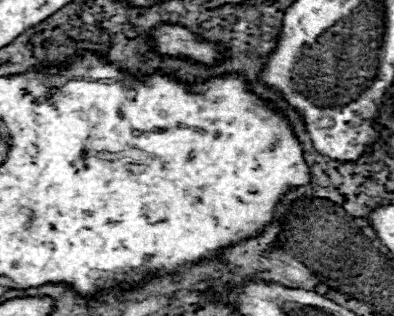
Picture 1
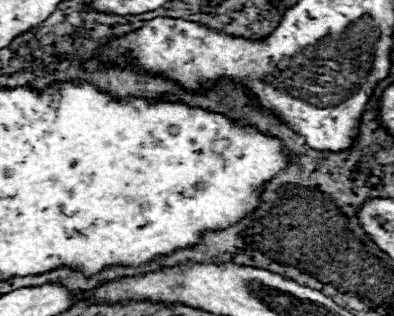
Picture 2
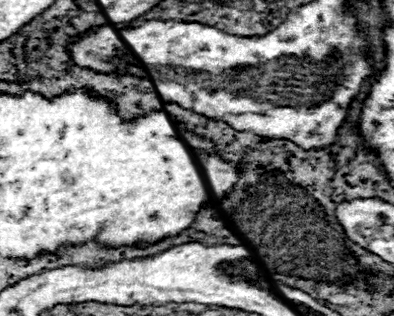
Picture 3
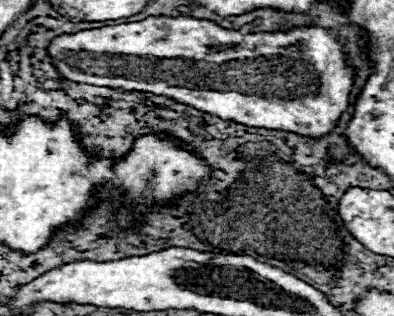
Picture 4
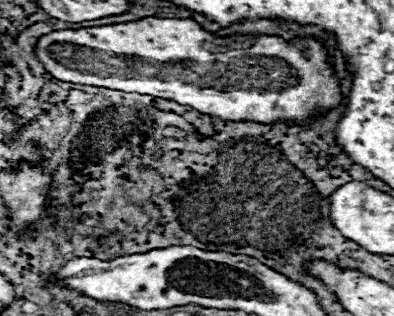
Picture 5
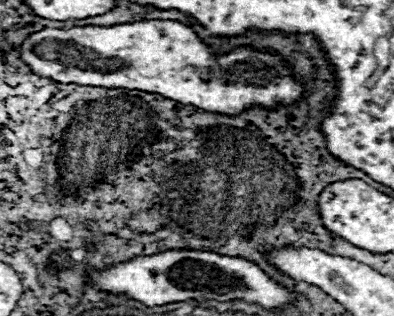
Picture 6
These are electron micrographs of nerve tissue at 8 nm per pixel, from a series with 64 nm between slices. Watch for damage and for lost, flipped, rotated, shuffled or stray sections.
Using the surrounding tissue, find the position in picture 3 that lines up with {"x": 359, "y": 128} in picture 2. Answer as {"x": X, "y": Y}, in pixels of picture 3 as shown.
{"x": 355, "y": 128}

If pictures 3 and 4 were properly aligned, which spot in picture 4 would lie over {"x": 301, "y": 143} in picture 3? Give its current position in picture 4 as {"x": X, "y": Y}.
{"x": 309, "y": 140}

